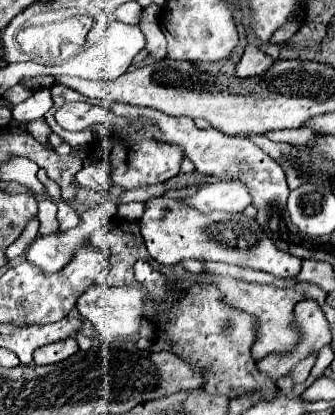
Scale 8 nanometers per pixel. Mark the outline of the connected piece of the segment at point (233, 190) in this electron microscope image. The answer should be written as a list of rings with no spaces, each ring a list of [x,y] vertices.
[[[221,181],[213,185],[201,185],[197,195],[191,199],[185,199],[185,203],[191,203],[191,207],[207,213],[213,209],[223,211],[243,211],[247,205],[251,205],[251,193],[249,187],[241,181]]]

